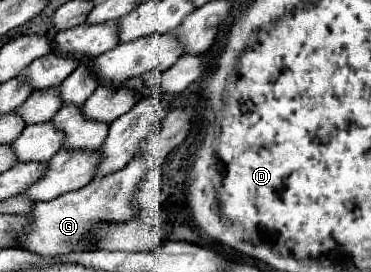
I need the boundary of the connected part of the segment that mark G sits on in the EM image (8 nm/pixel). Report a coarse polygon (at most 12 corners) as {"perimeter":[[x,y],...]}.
{"perimeter":[[146,155],[36,203],[22,249],[92,251],[98,221],[136,217]]}

